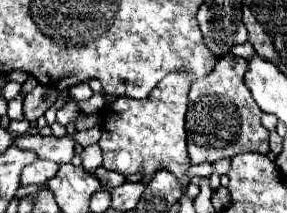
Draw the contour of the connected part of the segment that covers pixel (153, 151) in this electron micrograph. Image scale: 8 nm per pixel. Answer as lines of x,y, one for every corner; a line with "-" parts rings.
186,71
166,75
146,99
116,97
100,115
102,137
98,145
104,153
104,167
122,175
154,175
156,167
164,167
178,179
190,169
186,153
184,115
188,111
188,91
194,79

